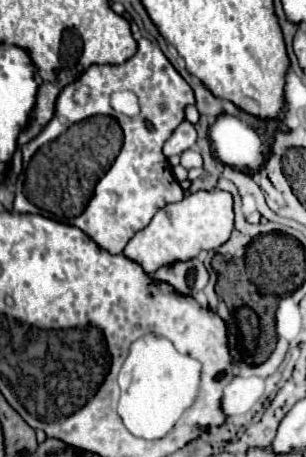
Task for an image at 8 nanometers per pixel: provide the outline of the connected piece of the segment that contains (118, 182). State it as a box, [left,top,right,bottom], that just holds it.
[20,38,196,254]

